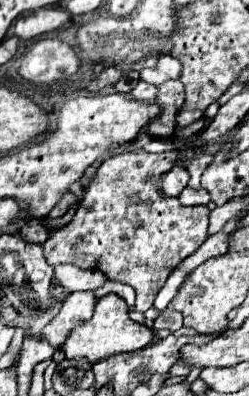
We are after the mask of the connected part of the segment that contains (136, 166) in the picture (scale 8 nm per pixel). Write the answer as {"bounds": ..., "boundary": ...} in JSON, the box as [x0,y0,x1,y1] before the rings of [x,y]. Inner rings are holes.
{"bounds":[42,151,210,313],"boundary":[[[128,151],[106,159],[98,167],[70,225],[52,233],[42,245],[48,265],[72,263],[80,269],[102,271],[108,281],[134,287],[134,309],[146,313],[170,271],[192,255],[208,237],[210,209],[206,205],[184,207],[176,197],[166,197],[162,193],[160,177],[168,173],[172,165],[176,165],[176,151],[158,155]]]}

